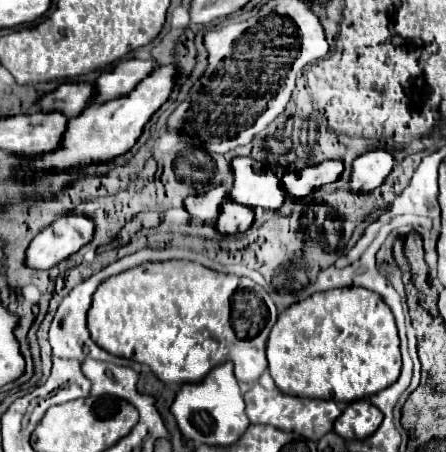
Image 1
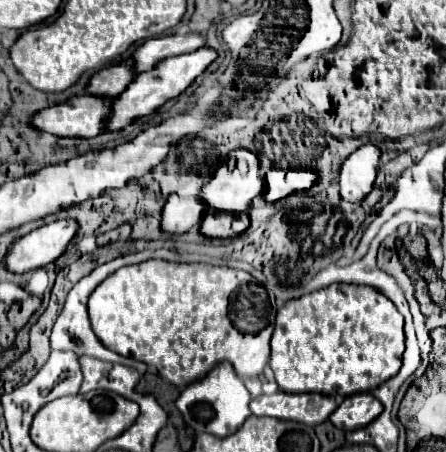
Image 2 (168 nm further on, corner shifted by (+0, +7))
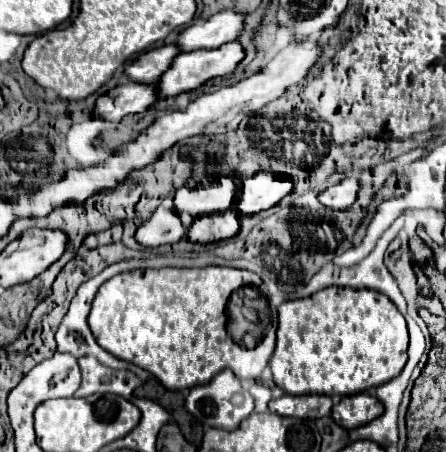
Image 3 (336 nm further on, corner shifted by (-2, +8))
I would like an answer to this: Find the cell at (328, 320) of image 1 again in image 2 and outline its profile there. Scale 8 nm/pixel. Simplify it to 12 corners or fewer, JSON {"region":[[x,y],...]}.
{"region":[[373,287],[277,311],[285,393],[347,397],[401,369],[403,317]]}

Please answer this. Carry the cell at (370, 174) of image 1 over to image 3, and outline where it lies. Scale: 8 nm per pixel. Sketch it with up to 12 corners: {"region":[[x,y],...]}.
{"region":[[345,178],[327,188],[319,200],[345,210],[359,194],[359,178]]}

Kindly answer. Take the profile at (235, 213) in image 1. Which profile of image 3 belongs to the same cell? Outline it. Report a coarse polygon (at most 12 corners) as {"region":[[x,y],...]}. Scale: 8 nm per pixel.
{"region":[[235,208],[195,218],[191,242],[233,238],[241,228]]}

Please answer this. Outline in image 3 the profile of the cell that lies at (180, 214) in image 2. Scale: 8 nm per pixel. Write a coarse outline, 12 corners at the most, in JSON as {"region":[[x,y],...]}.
{"region":[[159,206],[139,226],[143,246],[161,246],[185,238],[187,228],[173,208]]}

